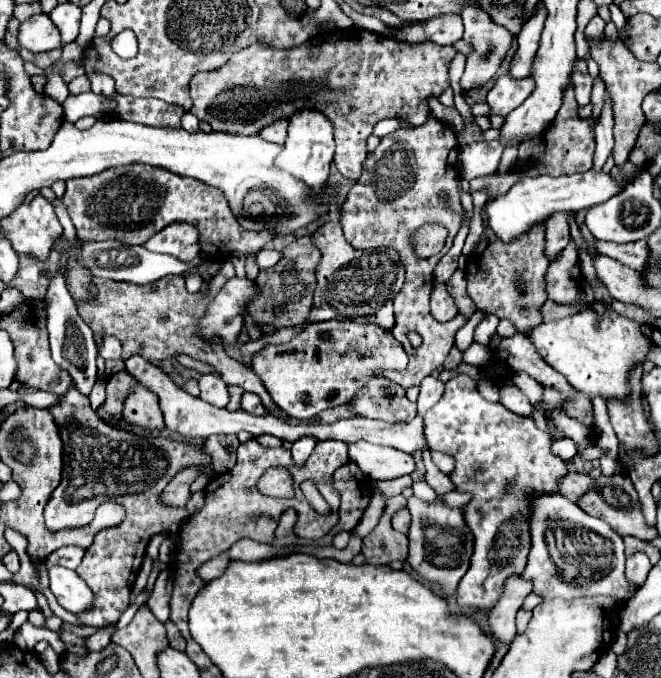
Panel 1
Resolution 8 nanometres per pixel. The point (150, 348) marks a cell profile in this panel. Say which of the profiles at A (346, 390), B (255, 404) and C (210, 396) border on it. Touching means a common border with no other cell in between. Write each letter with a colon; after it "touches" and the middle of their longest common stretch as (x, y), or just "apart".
A: touches (267, 390)
B: touches (260, 399)
C: touches (223, 380)

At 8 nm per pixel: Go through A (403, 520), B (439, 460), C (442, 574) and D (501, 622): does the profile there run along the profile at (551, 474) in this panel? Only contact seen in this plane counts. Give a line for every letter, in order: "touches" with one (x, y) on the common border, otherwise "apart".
A: apart
B: touches (450, 457)
C: touches (472, 550)
D: touches (503, 587)

